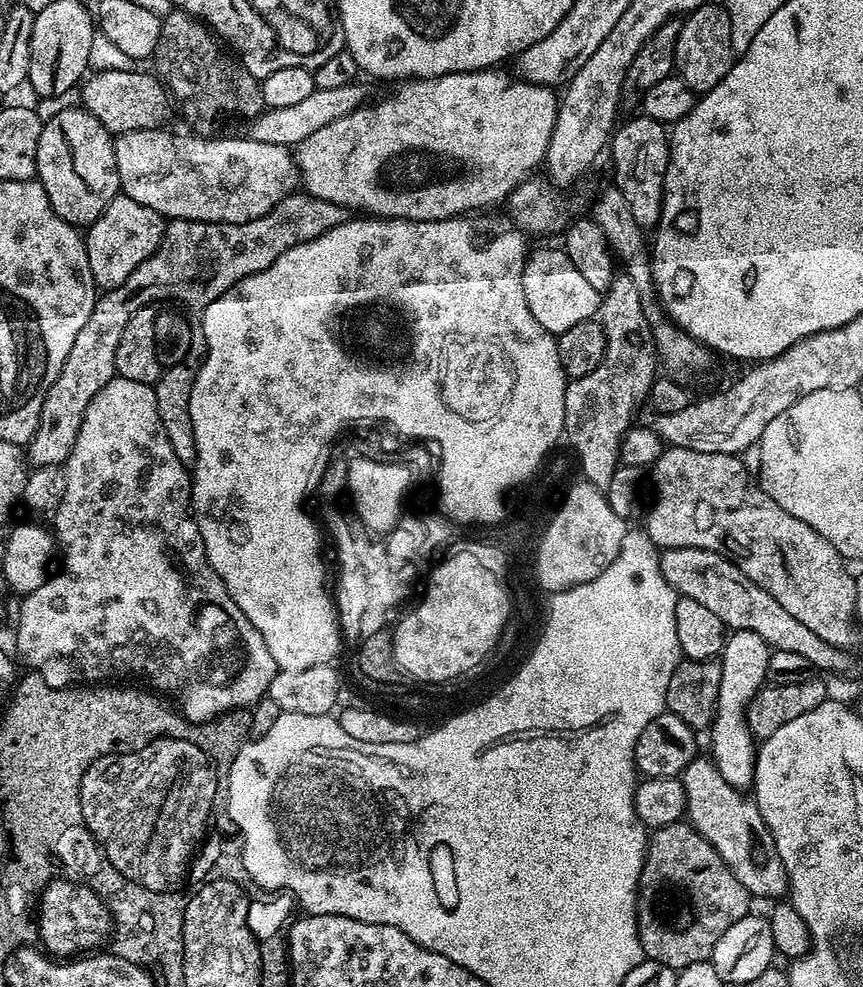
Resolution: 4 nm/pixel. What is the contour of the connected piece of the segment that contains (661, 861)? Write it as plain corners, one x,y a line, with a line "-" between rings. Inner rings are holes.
667,824
649,835
648,852
644,855
640,886
636,893
636,925
647,959
677,970
703,960
711,961
718,938
722,938
722,934
726,934
726,930
730,930
738,918
749,915
748,900
750,893
746,886
734,878
714,846
710,846
710,842
706,842
706,838
702,838
702,834
698,834
691,824

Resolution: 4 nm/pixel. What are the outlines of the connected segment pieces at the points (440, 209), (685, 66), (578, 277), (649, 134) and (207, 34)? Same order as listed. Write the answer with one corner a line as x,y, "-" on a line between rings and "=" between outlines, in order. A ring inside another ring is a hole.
493,66
491,68
478,68
474,72
450,72
446,73
444,76
429,76
427,78
412,78
401,86
397,92
392,92
389,94
385,100
380,100
377,104
370,104
370,102
365,103
363,106
356,107
352,112
347,112
345,116
339,116
334,118
332,122
326,122
324,126
318,130
314,130
312,134
306,137
305,140
301,140
299,144
295,145
294,148
294,168
298,173
298,180
300,180
304,185
302,185
303,191
307,195
313,196
314,198
322,198
326,202
334,202
338,206
349,210
355,210
357,208
357,213
367,214
372,218
391,218
394,220
450,220
453,218
461,217
464,211
470,208
480,208
483,204
488,204
491,200
496,200
499,198
507,197
508,193
512,191
514,185
537,163
538,165
543,161
544,154
548,150
548,143
550,142
550,134
554,130
554,122
556,121
556,110
558,107
558,96
557,93
552,93
553,89
551,87
535,84
529,80
523,78
517,78
511,72
512,76
508,72
499,72
501,69
499,67
=
706,2
701,8
687,13
680,20
680,33
676,36
674,53
674,72
693,93
703,94
710,91
734,63
732,31
727,11
719,3
-
717,4
717,5
716,5
=
559,247
540,248
537,252
531,252
527,253
518,272
520,288
524,291
530,314
534,314
537,322
553,334
558,334
571,324
581,323
586,293
582,274
578,274
576,267
568,260
568,255
=
637,114
633,120
628,120
625,124
617,123
610,136
610,152
612,148
612,176
614,187
622,194
626,200
626,206
630,208
630,214
634,218
636,225
642,230
655,229
660,221
660,199
664,196
664,165
668,163
668,136
663,123
649,116
=
173,10
162,17
160,33
155,46
152,47
150,60
151,63
156,63
155,75
167,89
169,97
175,103
177,100
188,116
254,118
265,107
257,77
252,76
243,64
233,59
217,43
213,33
205,25
186,12

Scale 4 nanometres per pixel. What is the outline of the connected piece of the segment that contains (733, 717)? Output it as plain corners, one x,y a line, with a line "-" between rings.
733,629
725,637
723,650
718,657
718,690
713,718
708,727
708,752
722,778
741,790
747,789
746,786
751,787
755,781
756,746
748,729
746,711
749,701
767,679
770,652
765,639
754,631

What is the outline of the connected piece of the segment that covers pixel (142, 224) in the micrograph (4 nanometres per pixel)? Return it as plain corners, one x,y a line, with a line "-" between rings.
123,194
113,196
86,232
91,283
100,290
117,288
160,244
165,223
165,217
150,210
150,206
142,206
142,202

